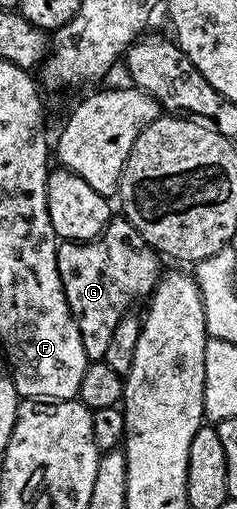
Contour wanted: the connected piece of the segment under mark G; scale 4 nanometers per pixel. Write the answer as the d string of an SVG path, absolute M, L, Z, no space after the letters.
M113 217L104 226L104 232L96 236L94 241L64 241L56 248L58 257L58 277L62 281L62 289L66 293L66 301L70 305L70 313L78 325L78 333L82 333L82 349L86 349L86 357L90 361L103 360L106 345L110 345L110 336L122 317L133 310L132 303L147 300L156 290L162 278L160 271L161 256L134 229L129 219Z

